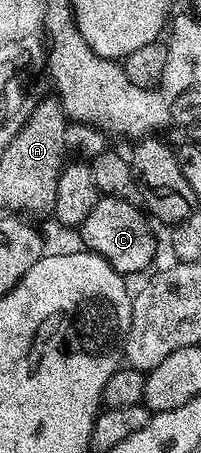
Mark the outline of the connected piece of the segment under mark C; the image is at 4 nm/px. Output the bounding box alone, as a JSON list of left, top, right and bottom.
[78,195,156,278]

